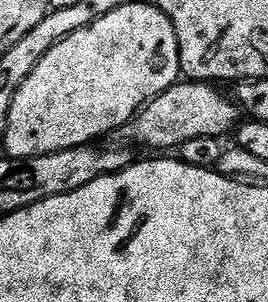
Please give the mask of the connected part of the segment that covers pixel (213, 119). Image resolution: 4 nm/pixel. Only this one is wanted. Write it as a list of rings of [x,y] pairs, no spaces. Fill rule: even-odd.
[[[178,80],[171,88],[167,88],[167,92],[148,102],[133,121],[121,127],[119,137],[125,141],[122,143],[134,147],[146,146],[153,150],[149,152],[173,152],[187,144],[187,140],[199,140],[199,136],[224,139],[225,134],[232,135],[242,121],[243,114],[230,95],[228,98],[217,90],[220,89],[208,82]]]

